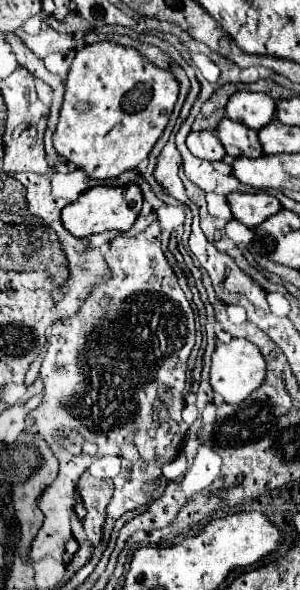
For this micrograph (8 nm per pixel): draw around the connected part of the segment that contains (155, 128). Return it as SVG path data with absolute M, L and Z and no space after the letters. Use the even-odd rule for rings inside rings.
M97 42L77 50L65 80L65 98L59 112L59 124L53 134L53 146L67 162L73 162L93 180L117 178L125 170L135 170L143 162L159 136L163 134L173 106L177 102L179 86L169 70L161 70L147 62L137 50L113 42ZM75 104L89 104L89 110L79 112Z

